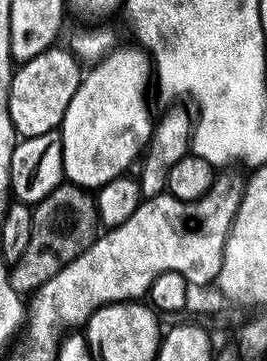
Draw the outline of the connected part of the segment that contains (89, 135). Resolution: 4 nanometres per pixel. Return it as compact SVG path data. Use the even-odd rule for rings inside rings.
M116 46L82 73L77 94L73 94L61 125L66 183L97 190L124 175L151 141L153 115L147 105L147 87L153 84L151 57L142 47L134 47Z

